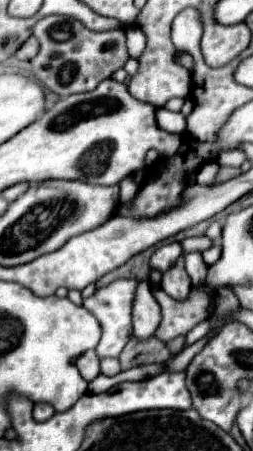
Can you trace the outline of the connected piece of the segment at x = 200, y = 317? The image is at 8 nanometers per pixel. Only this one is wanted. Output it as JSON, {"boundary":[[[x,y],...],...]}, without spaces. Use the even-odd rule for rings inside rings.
{"boundary":[[[160,287],[152,289],[158,305],[162,307],[162,325],[156,337],[164,343],[188,335],[198,323],[206,321],[212,313],[212,297],[206,287],[192,287],[190,295],[182,301],[172,299]]]}

